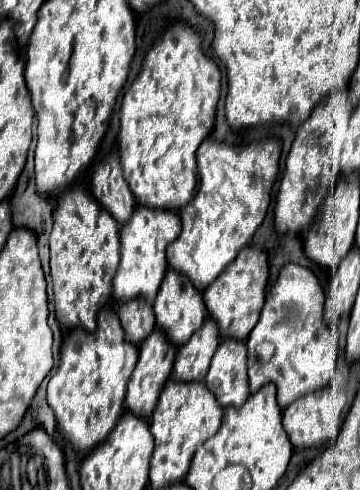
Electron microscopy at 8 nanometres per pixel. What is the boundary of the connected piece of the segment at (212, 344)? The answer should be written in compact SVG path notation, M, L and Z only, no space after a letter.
M206 317L202 327L190 337L190 341L178 347L172 379L204 381L218 341L220 341L218 325L214 323L212 317Z

